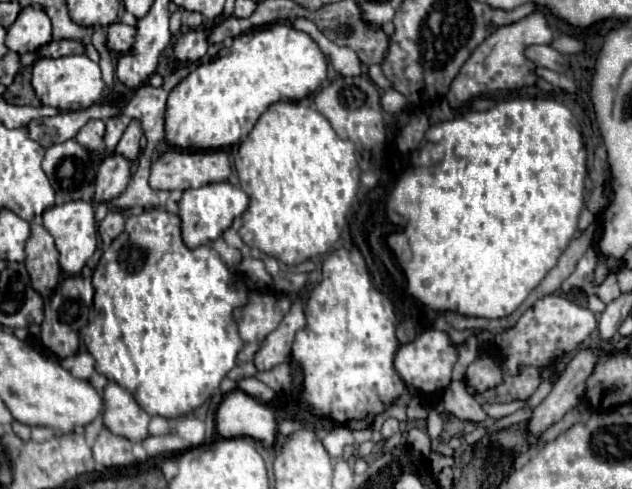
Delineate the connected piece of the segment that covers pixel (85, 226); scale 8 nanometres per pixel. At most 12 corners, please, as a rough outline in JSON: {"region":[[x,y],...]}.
{"region":[[68,201],[44,211],[60,267],[78,275],[96,251],[94,209]]}

